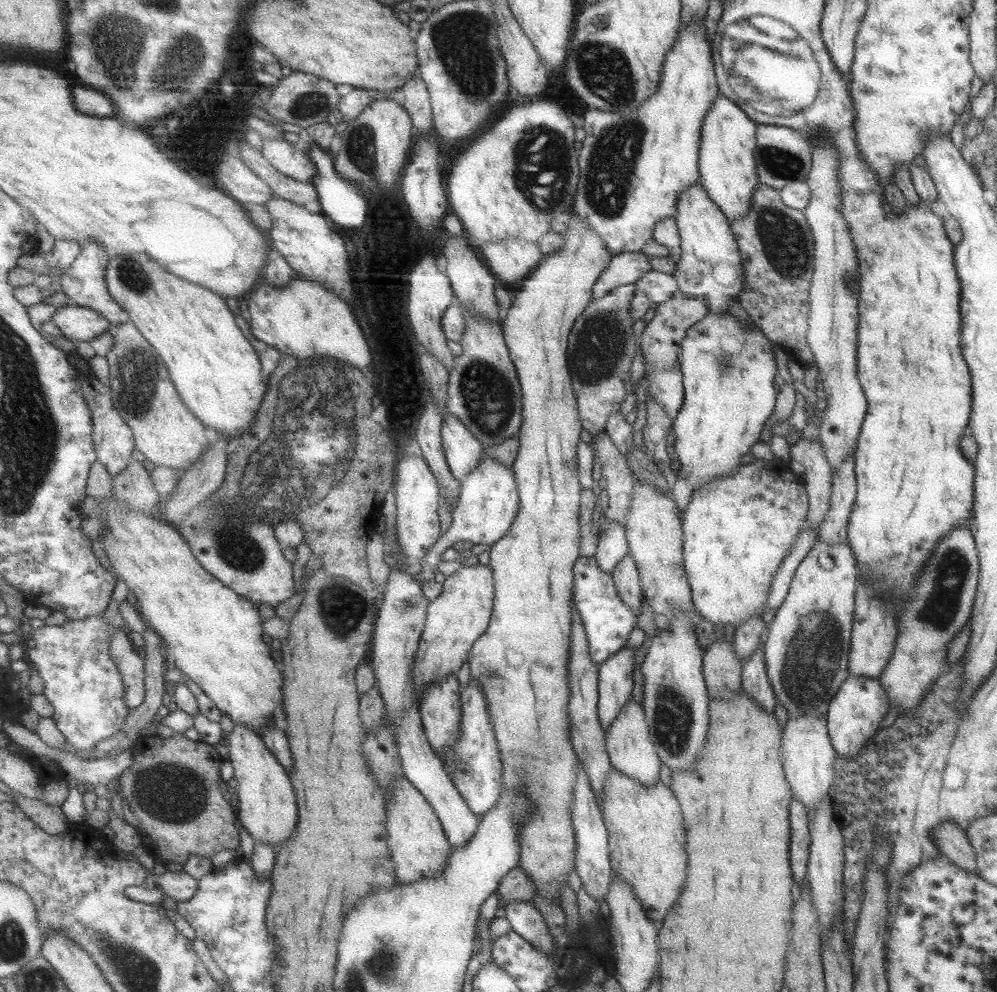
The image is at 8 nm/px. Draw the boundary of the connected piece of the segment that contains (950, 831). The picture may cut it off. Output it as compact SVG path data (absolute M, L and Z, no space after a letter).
M956 827L937 828L932 832L932 839L942 854L955 863L959 869L977 872L975 855L963 830Z

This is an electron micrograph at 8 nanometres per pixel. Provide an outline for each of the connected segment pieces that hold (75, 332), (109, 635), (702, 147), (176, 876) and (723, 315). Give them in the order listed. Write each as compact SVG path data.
M72 302L59 307L52 318L64 337L88 343L107 332L111 326L110 320L99 311Z
M112 600L107 609L103 611L103 614L95 617L87 617L81 620L66 620L62 625L44 625L43 627L38 628L37 630L31 631L28 641L25 641L28 646L28 660L30 665L34 665L35 669L40 674L40 677L43 680L45 696L54 704L56 713L52 716L59 727L59 730L62 730L62 733L66 735L67 740L70 743L74 744L74 747L78 748L78 755L82 759L93 759L94 748L107 740L108 738L113 738L125 725L128 717L131 714L132 708L127 704L126 701L126 682L123 680L123 674L119 670L119 665L114 661L112 657L112 648L111 641L116 634L118 628L127 629L127 623L123 620L123 614L121 614L121 608L119 608L119 602Z
M718 94L702 120L698 152L698 182L729 223L748 213L751 195L759 183L754 161L756 126L728 98Z
M165 870L160 877L155 876L152 872L151 876L153 882L161 888L162 892L175 902L191 901L200 888L200 881L185 870L175 872Z
M721 312L720 314L706 314L701 320L698 320L693 326L690 326L686 330L685 338L681 341L680 351L678 354L678 365L680 366L680 371L682 374L682 386L683 386L683 404L679 408L679 412L675 416L675 420L672 422L672 431L675 435L674 448L675 456L677 461L679 461L679 471L678 474L684 474L686 480L691 483L692 489L698 490L698 488L703 488L708 486L712 480L720 478L720 476L727 476L728 474L733 474L742 465L739 464L741 457L751 451L751 446L755 442L760 442L759 436L763 426L765 426L765 420L774 411L774 405L776 402L778 388L775 385L773 378L775 378L775 361L774 355L771 352L771 342L765 335L756 327L753 326L752 329L747 329L745 325L741 325L739 321L735 320L732 315L727 312Z

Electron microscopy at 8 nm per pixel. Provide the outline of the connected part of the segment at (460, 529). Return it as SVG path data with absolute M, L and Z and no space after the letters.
M483 455L481 464L469 475L463 486L456 509L451 514L453 517L452 525L437 541L437 544L434 544L430 554L421 560L423 569L419 574L426 580L435 580L434 574L438 572L437 566L439 566L443 552L449 550L455 542L467 540L472 544L489 544L492 546L504 537L514 524L519 498L517 481L511 468L504 468L489 456Z

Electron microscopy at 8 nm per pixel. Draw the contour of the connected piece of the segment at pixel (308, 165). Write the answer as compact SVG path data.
M263 138L262 150L279 172L295 180L312 183L318 173L316 163L311 156L305 156L299 144L293 145L283 138Z

